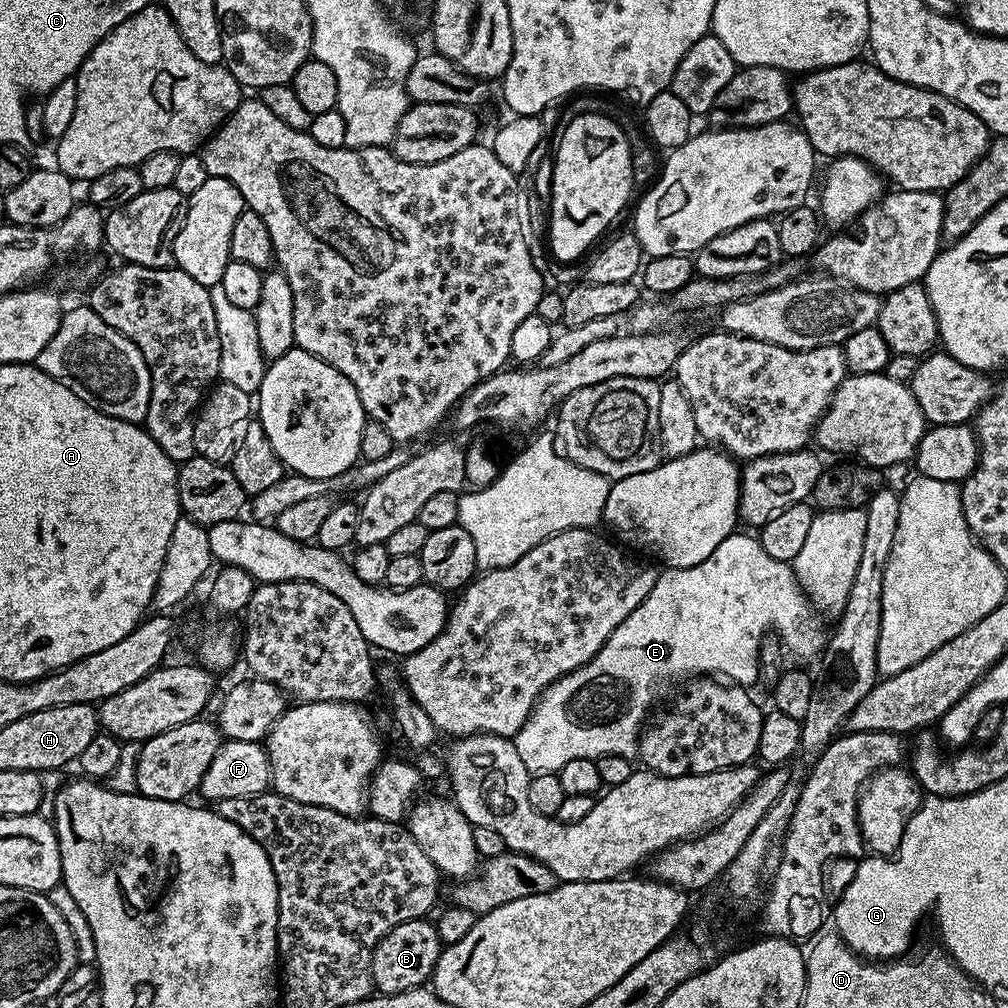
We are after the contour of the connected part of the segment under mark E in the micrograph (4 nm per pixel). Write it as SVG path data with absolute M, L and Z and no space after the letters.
M740 535L727 536L722 546L718 546L714 554L698 566L661 571L654 582L654 590L650 590L638 610L631 612L616 627L614 634L606 638L602 650L598 650L590 662L566 674L561 680L555 680L543 692L532 707L528 721L514 737L518 754L529 773L558 774L562 766L574 758L596 761L606 754L635 757L640 734L646 724L644 715L651 710L652 704L673 691L672 684L679 685L689 678L712 678L717 674L725 681L741 686L754 682L758 674L759 643L769 629L780 636L783 647L791 655L793 652L796 656L819 657L823 653L826 643L825 617L800 589L791 563L770 558L755 535Z

